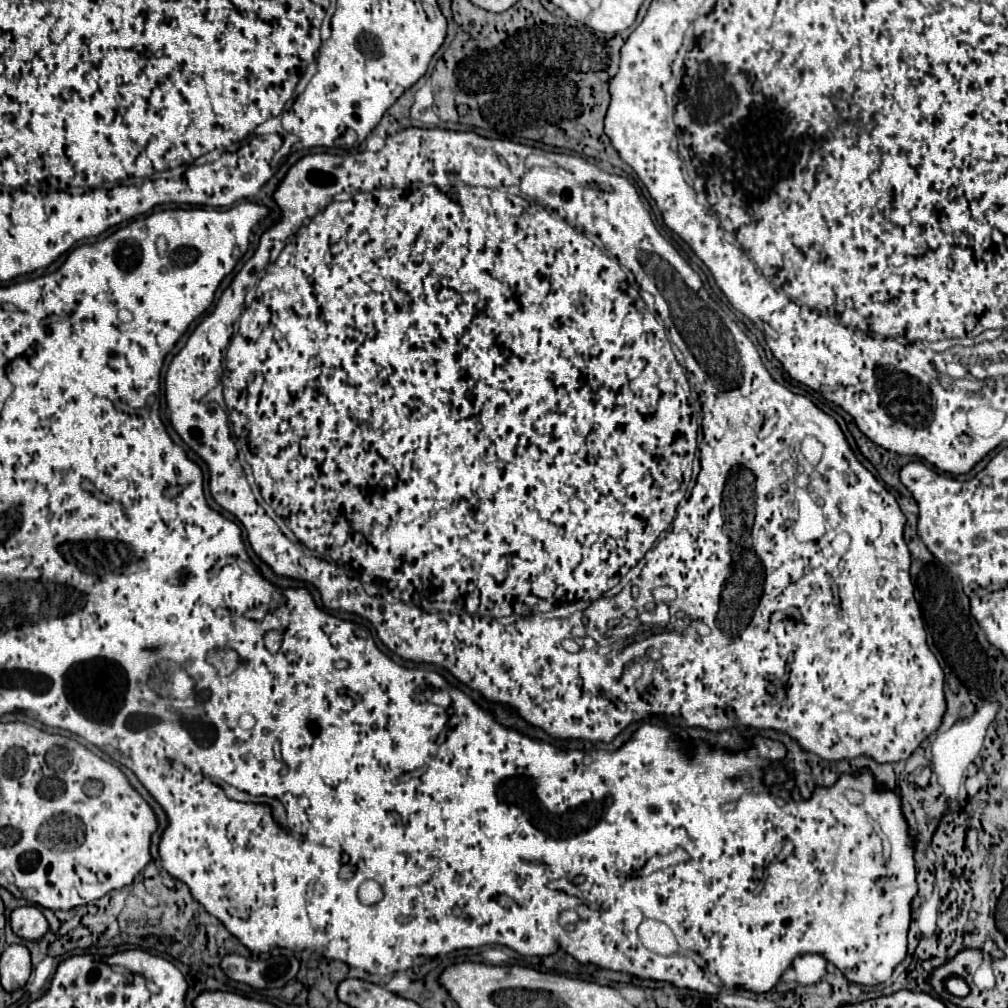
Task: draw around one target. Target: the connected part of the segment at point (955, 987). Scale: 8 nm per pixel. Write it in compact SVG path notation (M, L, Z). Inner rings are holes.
M950 977L950 979L946 979L946 989L948 989L952 995L958 995L958 997L966 997L966 995L968 995L968 985L966 985L964 979L960 979L960 977Z

